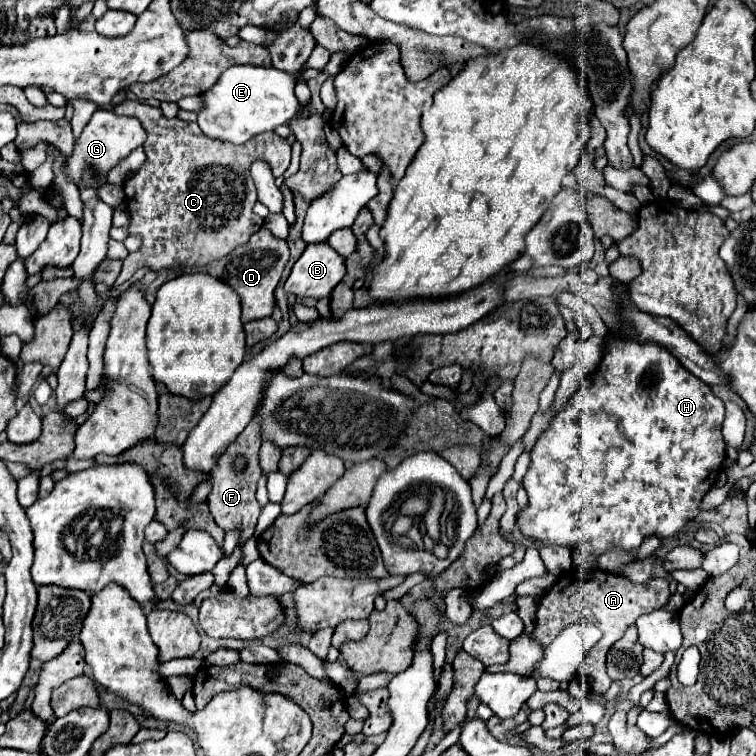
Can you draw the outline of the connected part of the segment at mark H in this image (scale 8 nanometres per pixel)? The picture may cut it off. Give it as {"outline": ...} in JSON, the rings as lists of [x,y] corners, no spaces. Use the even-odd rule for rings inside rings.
{"outline":[[[631,329],[617,331],[613,339],[605,341],[601,363],[597,365],[597,371],[593,375],[595,377],[589,377],[587,383],[583,379],[581,389],[569,399],[569,405],[557,415],[557,419],[551,421],[549,429],[535,443],[529,471],[523,477],[523,489],[527,491],[529,505],[517,515],[517,525],[527,539],[539,541],[543,545],[565,545],[569,549],[577,545],[587,545],[593,555],[601,555],[611,547],[623,547],[625,551],[633,551],[643,543],[647,535],[657,535],[661,539],[671,537],[697,517],[699,503],[715,483],[717,475],[721,473],[721,463],[725,461],[725,441],[721,435],[725,407],[723,401],[711,393],[711,387],[707,383],[701,383],[701,379],[697,379],[695,375],[689,375],[689,371],[685,371],[677,357],[673,357],[663,345],[657,345],[653,341],[639,341],[635,331]]]}

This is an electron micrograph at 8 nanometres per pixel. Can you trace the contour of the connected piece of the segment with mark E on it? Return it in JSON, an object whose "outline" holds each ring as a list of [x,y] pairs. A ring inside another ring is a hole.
{"outline":[[[231,67],[203,93],[203,109],[197,111],[197,125],[211,139],[241,145],[259,133],[277,129],[295,115],[299,109],[293,93],[295,83],[297,77],[275,71],[273,67]]]}

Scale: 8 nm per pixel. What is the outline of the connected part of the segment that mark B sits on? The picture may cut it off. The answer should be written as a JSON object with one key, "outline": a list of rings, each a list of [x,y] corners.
{"outline":[[[327,243],[307,245],[303,255],[291,269],[285,281],[285,291],[301,297],[321,299],[331,295],[333,287],[343,279],[345,263]]]}

